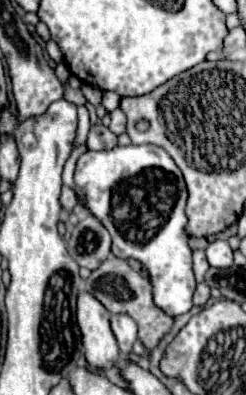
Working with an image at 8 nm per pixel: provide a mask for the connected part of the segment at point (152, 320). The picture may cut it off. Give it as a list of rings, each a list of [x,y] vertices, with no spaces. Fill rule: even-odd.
[[[110,256],[106,262],[102,262],[86,278],[86,292],[92,294],[96,300],[100,300],[108,312],[112,312],[112,314],[122,312],[122,314],[128,314],[130,318],[134,318],[134,322],[138,324],[138,340],[148,350],[154,350],[158,346],[160,338],[172,328],[172,318],[168,314],[162,314],[162,310],[158,310],[158,306],[154,306],[152,286],[148,282],[148,278],[140,276],[138,272],[134,272],[126,264],[126,260]]]

